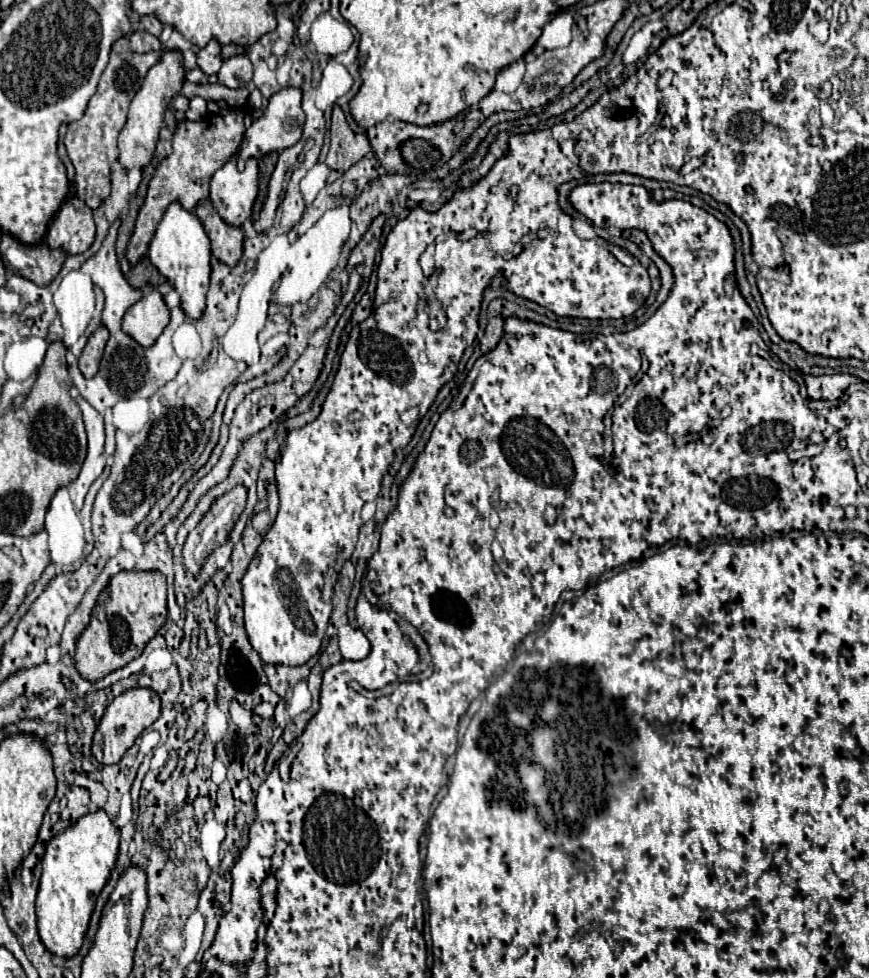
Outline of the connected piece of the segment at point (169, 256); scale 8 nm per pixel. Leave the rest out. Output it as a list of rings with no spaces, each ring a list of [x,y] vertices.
[[[172,203],[166,209],[166,213],[154,233],[154,239],[148,249],[148,257],[150,257],[152,265],[178,291],[178,295],[182,299],[182,311],[186,313],[186,317],[200,319],[206,309],[206,293],[208,293],[210,271],[212,271],[210,269],[210,241],[204,233],[200,219],[194,213],[184,211],[180,207],[180,203]]]

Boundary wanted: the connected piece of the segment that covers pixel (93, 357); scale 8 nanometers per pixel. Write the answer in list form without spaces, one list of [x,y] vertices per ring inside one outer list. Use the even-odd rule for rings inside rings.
[[[100,327],[98,331],[94,331],[92,337],[88,339],[88,343],[82,351],[82,357],[80,357],[80,371],[86,379],[90,379],[98,373],[98,365],[100,365],[106,341],[108,341],[108,329],[106,327]]]

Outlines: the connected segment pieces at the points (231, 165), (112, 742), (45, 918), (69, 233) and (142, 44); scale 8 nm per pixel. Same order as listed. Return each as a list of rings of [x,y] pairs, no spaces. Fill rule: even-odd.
[[[250,159],[240,173],[236,161],[228,161],[212,175],[210,201],[218,215],[228,223],[242,227],[252,219],[252,205],[258,195],[258,161]]]
[[[134,687],[122,695],[118,695],[106,709],[104,717],[100,719],[100,725],[96,727],[94,741],[92,741],[92,755],[102,765],[114,765],[120,761],[120,757],[134,745],[136,737],[150,727],[160,715],[160,697],[152,689]]]
[[[104,811],[90,813],[82,819],[78,819],[72,827],[56,835],[42,857],[42,879],[38,887],[38,897],[36,897],[36,915],[38,915],[38,933],[46,949],[56,955],[56,957],[74,957],[84,941],[84,935],[88,931],[88,923],[92,917],[92,911],[96,907],[96,899],[100,891],[104,889],[106,881],[110,879],[110,873],[116,867],[118,861],[118,829],[110,821],[110,817]]]
[[[78,197],[68,199],[54,221],[48,227],[46,243],[50,247],[60,247],[70,255],[84,253],[96,239],[96,225],[92,217],[92,209],[84,205]]]
[[[134,31],[130,35],[130,45],[132,45],[132,51],[136,51],[136,53],[148,53],[148,51],[160,51],[162,49],[160,41],[146,31]]]

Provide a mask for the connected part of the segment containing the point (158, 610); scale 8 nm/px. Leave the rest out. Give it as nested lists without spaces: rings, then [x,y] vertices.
[[[120,571],[100,593],[90,625],[76,643],[76,669],[86,681],[98,681],[134,661],[166,621],[166,579],[158,571]]]

